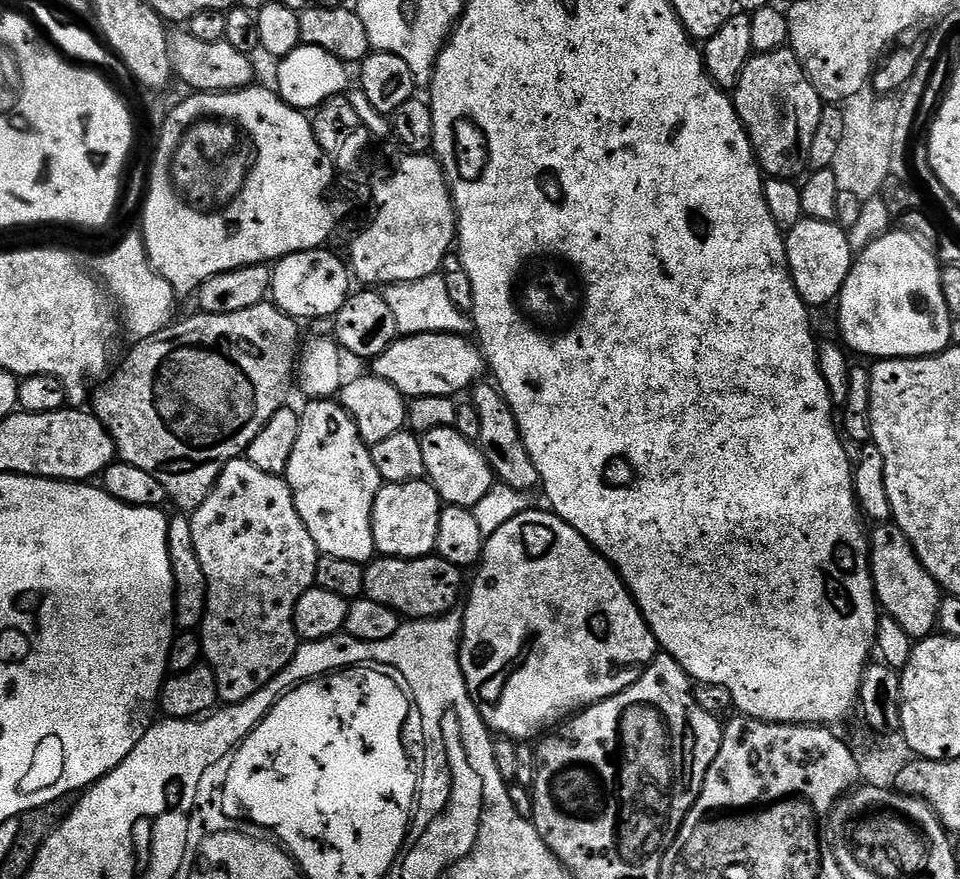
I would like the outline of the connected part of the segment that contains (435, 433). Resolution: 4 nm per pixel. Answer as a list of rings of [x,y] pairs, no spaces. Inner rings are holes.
[[[454,427],[430,430],[420,436],[424,475],[450,508],[473,508],[490,492],[494,477],[490,462],[482,454],[479,443],[467,440]]]

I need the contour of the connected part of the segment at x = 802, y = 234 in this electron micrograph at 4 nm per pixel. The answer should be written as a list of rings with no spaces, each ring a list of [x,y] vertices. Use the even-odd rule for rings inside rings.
[[[800,220],[798,226],[787,229],[786,243],[788,246],[788,268],[792,272],[792,281],[804,303],[809,306],[828,304],[839,297],[842,286],[852,269],[854,253],[850,248],[848,233],[839,224],[830,220]]]

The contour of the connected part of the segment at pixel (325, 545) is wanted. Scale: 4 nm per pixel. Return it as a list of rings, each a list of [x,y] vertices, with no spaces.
[[[313,399],[305,404],[300,412],[298,442],[294,446],[294,454],[290,454],[290,466],[286,473],[294,506],[306,530],[310,530],[310,538],[314,538],[316,548],[321,554],[367,565],[377,555],[372,511],[382,487],[378,466],[374,466],[371,447],[362,442],[358,426],[335,399]]]

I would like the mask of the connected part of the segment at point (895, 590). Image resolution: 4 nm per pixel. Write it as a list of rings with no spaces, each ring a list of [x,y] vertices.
[[[880,522],[871,529],[868,542],[872,566],[872,585],[877,605],[883,615],[894,618],[914,642],[926,639],[937,631],[942,589],[936,579],[922,566],[914,546],[895,522]]]

